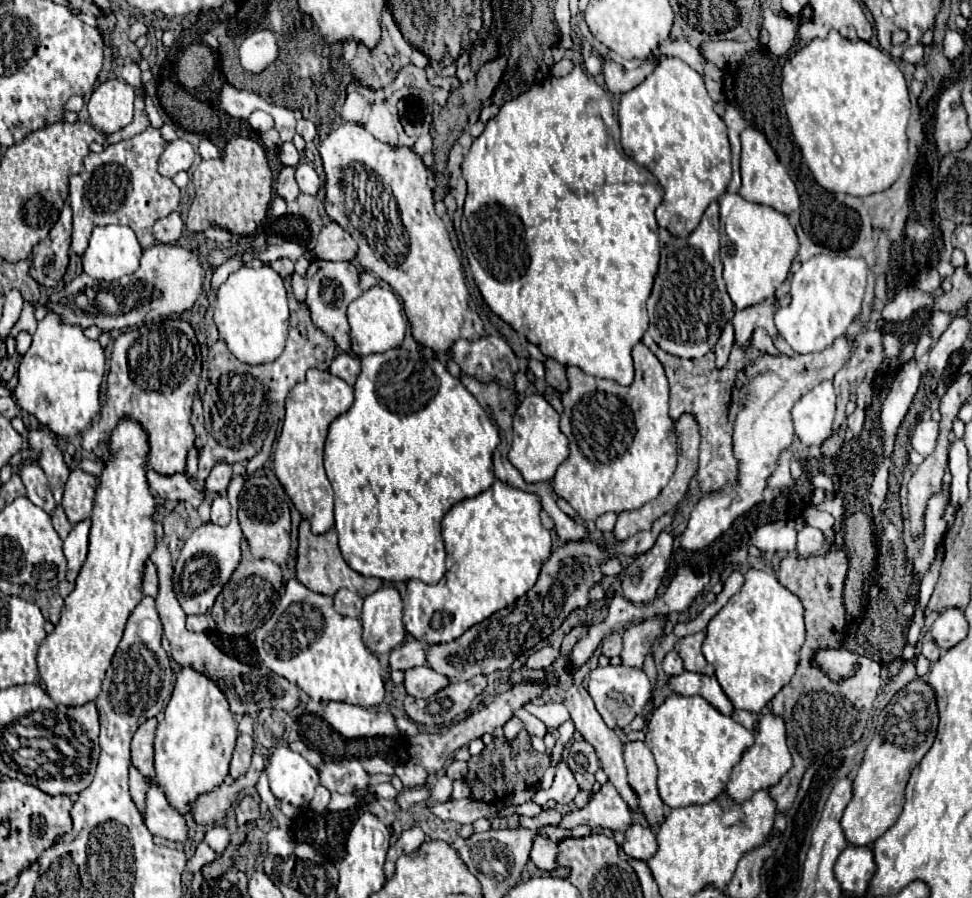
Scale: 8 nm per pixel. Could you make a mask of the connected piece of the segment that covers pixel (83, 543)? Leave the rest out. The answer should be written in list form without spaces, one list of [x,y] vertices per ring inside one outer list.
[[[89,519],[77,523],[73,527],[73,531],[69,533],[69,537],[63,541],[63,551],[67,561],[67,581],[75,581],[75,577],[79,575],[79,569],[85,563],[87,557],[87,545],[89,545]]]

